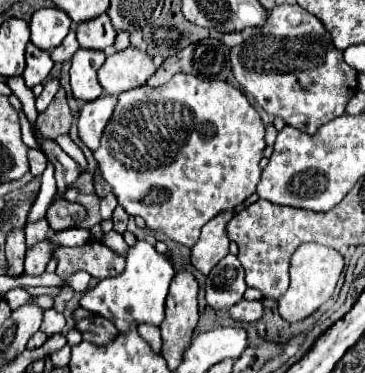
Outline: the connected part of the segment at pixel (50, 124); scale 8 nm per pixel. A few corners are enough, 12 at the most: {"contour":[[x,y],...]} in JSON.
{"contour":[[60,89],[36,127],[44,137],[68,135],[72,111]]}

